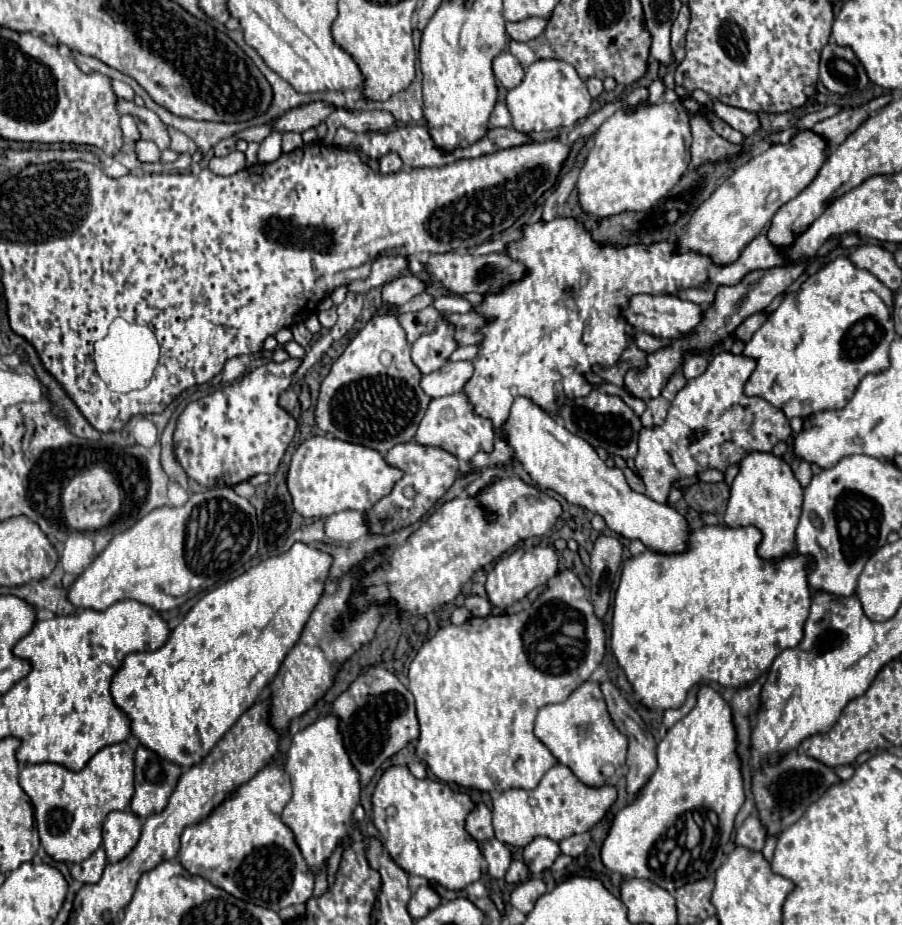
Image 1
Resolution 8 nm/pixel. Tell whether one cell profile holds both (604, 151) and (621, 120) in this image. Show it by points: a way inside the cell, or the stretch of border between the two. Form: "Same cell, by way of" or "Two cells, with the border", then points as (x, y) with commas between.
Same cell, by way of (610, 135)

